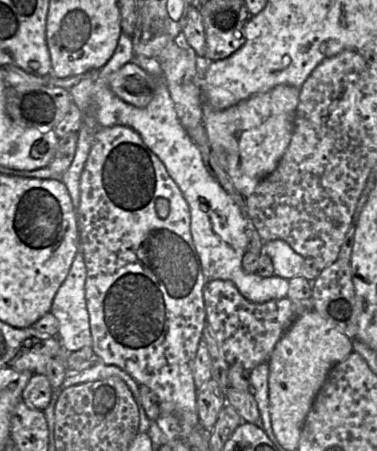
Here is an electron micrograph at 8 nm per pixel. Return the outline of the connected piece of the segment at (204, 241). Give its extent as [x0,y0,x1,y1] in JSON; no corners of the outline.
[34,32,305,303]

